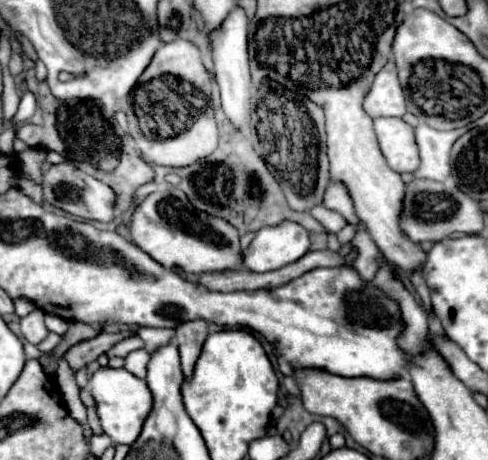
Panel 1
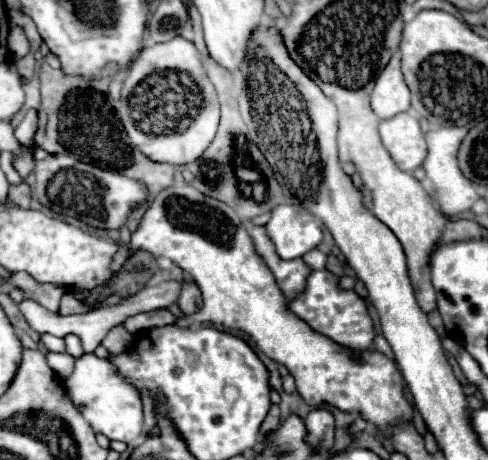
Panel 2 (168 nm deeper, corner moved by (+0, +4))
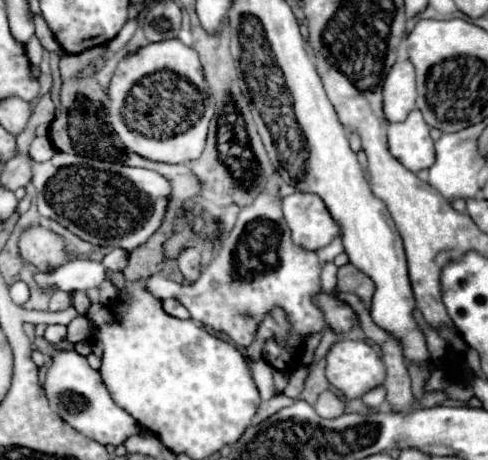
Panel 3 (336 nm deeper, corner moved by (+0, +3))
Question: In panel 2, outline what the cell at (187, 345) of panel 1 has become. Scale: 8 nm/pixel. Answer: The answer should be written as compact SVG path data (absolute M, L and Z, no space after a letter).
M185 284L183 286L183 292L181 292L179 300L177 300L177 304L179 304L179 308L181 308L181 312L185 316L195 314L201 308L201 304L203 304L203 298L201 298L199 288L195 284Z

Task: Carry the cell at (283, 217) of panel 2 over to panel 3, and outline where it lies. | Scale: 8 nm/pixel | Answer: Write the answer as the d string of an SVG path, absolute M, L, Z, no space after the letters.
M297 191L285 197L283 213L293 233L293 241L303 249L317 251L339 235L339 225L335 225L335 219L327 213L323 199L315 197L315 193Z

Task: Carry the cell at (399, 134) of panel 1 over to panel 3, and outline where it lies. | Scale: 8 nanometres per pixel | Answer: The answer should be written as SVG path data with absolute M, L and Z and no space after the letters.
M413 109L401 123L389 123L389 151L409 171L417 173L435 163L435 147L419 109Z

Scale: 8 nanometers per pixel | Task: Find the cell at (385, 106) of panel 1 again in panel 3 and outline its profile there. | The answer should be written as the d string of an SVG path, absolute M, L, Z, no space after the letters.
M397 61L383 87L383 111L387 121L405 121L407 113L415 107L415 99L415 67L411 61Z

